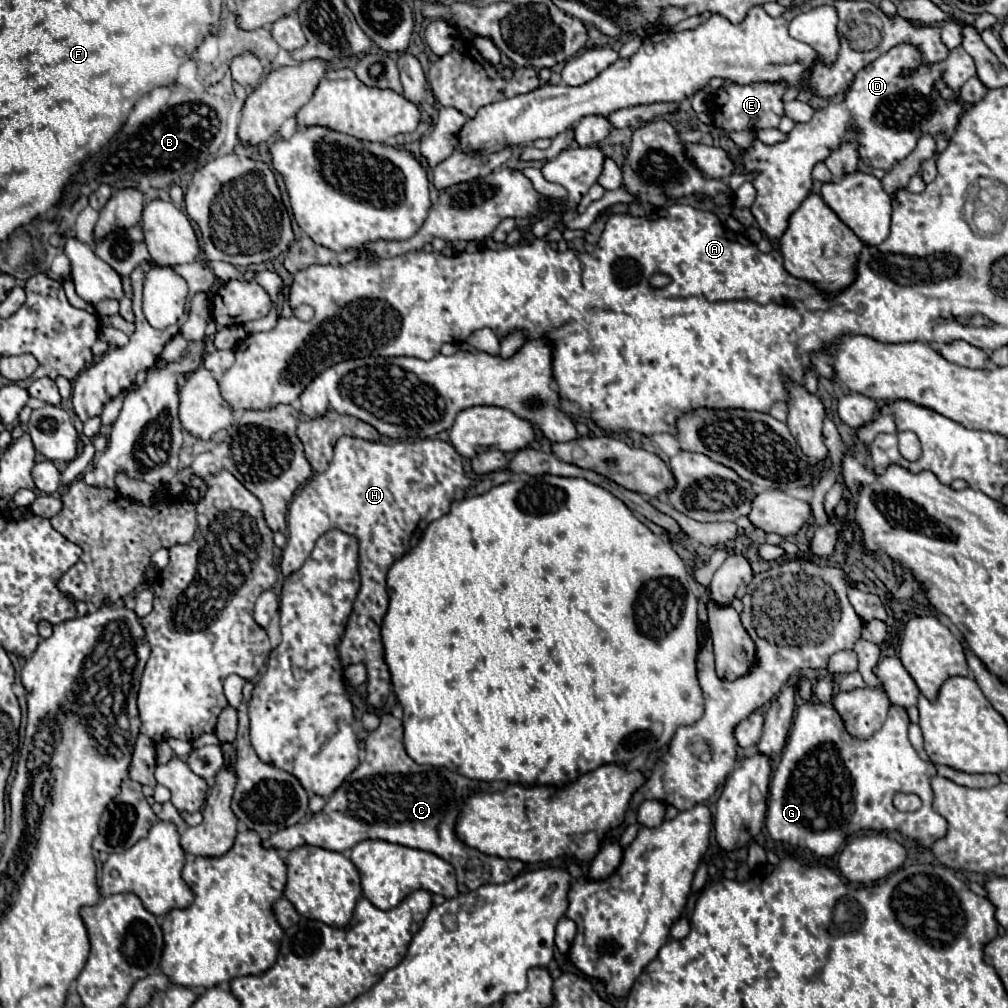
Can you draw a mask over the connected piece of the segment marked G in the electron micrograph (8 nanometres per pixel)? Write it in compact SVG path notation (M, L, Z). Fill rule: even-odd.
M803 703L795 713L787 745L783 749L781 761L769 785L765 825L769 829L771 839L797 847L807 847L819 857L831 857L845 843L845 839L859 829L875 829L875 831L899 829L903 835L921 841L923 847L929 847L935 839L943 837L947 831L947 821L931 809L933 791L929 779L935 775L935 765L923 761L919 753L911 747L907 739L909 723L911 721L907 717L907 711L903 707L893 705L889 709L887 721L877 733L873 733L869 739L857 739L851 733L847 733L845 721L833 709L833 705ZM897 793L917 795L923 801L921 809L913 813L901 813L893 805L893 797Z

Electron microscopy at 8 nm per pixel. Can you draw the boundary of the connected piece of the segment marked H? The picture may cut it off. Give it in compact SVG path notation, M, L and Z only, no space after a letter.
M339 437L339 441L333 447L333 459L325 473L315 475L311 481L307 481L301 491L295 493L293 503L289 505L287 513L287 529L289 539L283 549L281 557L281 573L283 577L289 577L311 555L315 541L327 533L329 529L339 529L347 535L357 537L359 541L359 575L361 575L361 589L353 601L353 611L345 623L345 633L339 641L339 661L341 667L347 669L349 665L363 663L367 667L367 707L373 711L383 711L385 701L391 693L389 683L389 671L383 659L383 643L381 643L381 621L389 607L389 593L387 593L387 571L395 559L399 559L403 553L413 549L417 541L421 539L427 525L441 515L449 511L451 501L459 501L467 495L467 491L477 485L477 479L469 479L463 471L461 455L453 449L451 443L445 443L441 439L415 439L415 441L397 441L397 443L375 443L365 441L361 437Z

